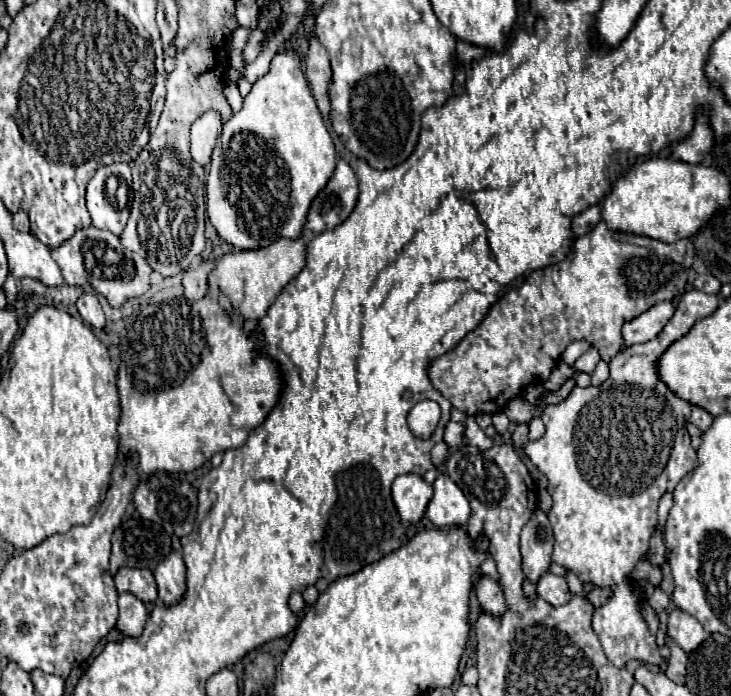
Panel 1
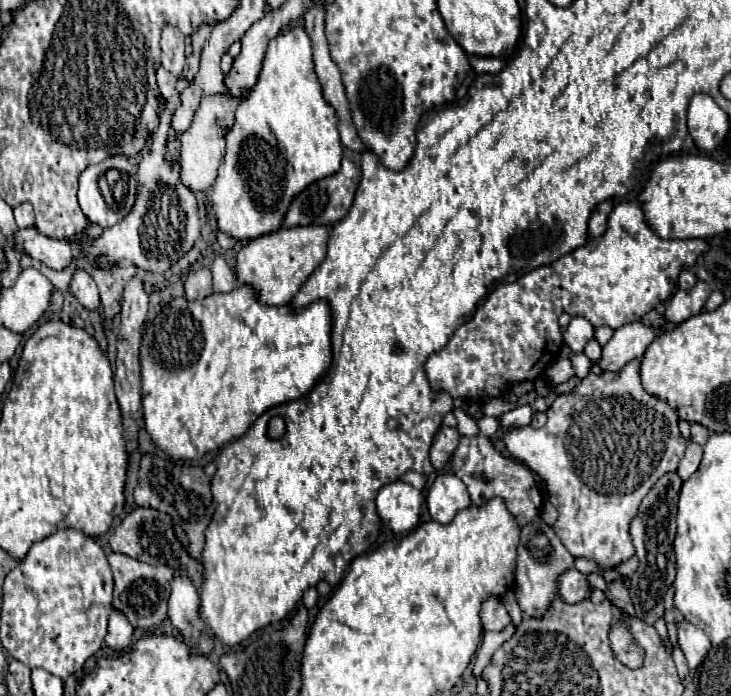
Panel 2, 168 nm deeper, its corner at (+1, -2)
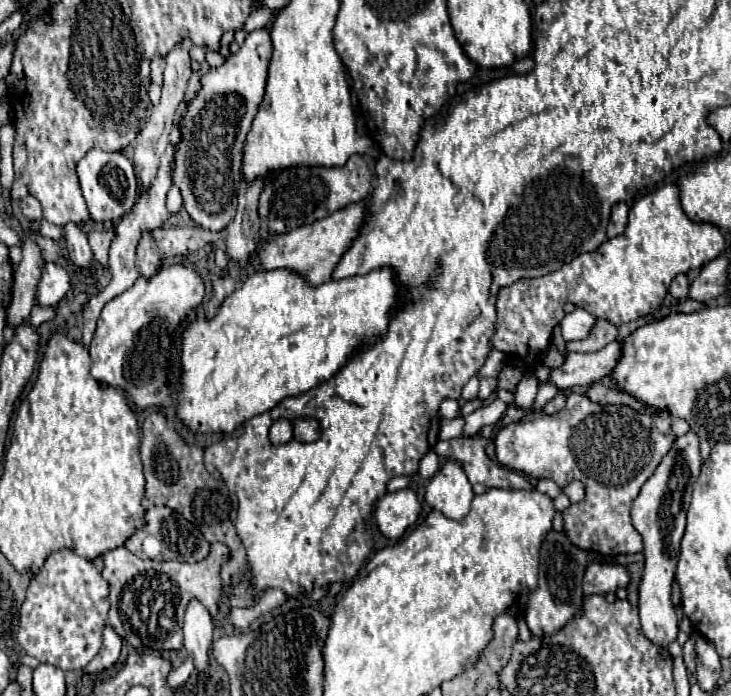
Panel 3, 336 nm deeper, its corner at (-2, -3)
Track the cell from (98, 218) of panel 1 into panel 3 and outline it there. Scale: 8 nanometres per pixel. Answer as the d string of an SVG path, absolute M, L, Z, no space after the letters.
M90 149L90 151L78 161L78 165L76 165L76 173L78 173L78 177L80 177L82 195L84 195L84 199L86 199L88 213L90 213L90 217L92 217L94 221L106 221L106 219L118 221L118 219L122 219L122 215L126 215L126 213L132 209L132 205L134 205L134 201L136 201L136 193L132 193L132 191L130 191L130 193L126 191L122 199L116 199L116 197L110 193L108 185L106 185L104 179L102 179L110 169L114 169L114 171L134 171L132 163L130 163L122 153L106 153L106 151L102 151L102 149Z

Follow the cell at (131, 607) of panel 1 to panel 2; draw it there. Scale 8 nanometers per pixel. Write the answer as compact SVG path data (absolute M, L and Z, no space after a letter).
M115 608L109 616L109 630L107 630L107 636L105 636L107 646L111 646L113 650L127 648L133 640L133 632L135 632L135 628L127 620L127 616L121 610Z

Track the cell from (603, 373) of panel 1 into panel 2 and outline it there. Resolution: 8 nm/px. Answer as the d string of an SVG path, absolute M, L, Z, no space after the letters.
M591 340L587 346L585 346L585 356L593 362L593 368L599 368L599 360L601 360L601 346L595 342L595 340Z

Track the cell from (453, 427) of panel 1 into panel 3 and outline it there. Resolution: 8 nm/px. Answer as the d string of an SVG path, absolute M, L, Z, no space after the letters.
M444 399L444 401L440 403L438 413L440 413L442 419L454 419L454 417L460 415L460 405L458 405L456 399Z

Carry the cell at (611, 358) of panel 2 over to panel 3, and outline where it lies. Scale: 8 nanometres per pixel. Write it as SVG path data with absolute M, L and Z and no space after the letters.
M614 341L598 353L568 353L566 361L550 371L548 383L562 391L572 387L588 387L592 381L600 381L602 377L610 375L614 363L618 361L620 347L622 345Z

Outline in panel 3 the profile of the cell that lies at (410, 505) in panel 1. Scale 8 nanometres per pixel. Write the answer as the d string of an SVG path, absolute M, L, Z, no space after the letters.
M402 489L396 493L386 493L378 499L374 509L374 519L380 533L388 539L400 539L404 531L416 523L420 513L420 503L412 489Z

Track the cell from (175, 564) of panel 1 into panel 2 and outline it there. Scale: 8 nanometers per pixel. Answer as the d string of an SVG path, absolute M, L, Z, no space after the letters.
M177 574L171 580L167 616L189 644L199 640L203 630L203 622L199 622L199 594L187 576Z

